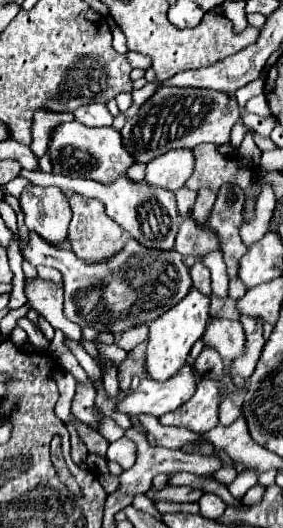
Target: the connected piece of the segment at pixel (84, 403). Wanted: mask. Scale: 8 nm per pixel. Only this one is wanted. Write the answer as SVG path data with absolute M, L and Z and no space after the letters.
M77 383L76 394L71 404L71 412L79 421L99 432L99 417L93 411L95 396L96 390L93 384L82 385Z

